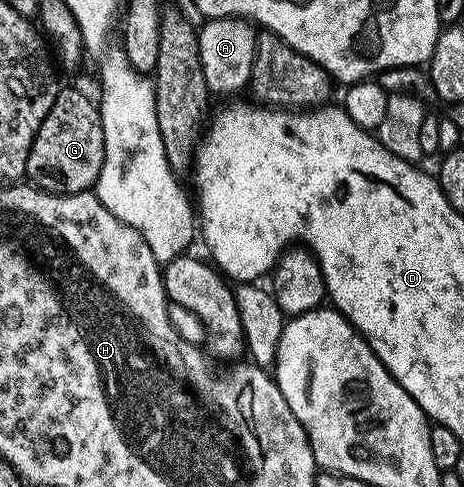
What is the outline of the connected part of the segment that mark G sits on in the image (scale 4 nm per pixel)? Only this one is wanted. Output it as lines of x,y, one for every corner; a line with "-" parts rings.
60,90
49,113
41,121
33,137
27,158
30,186
53,195
72,195
77,191
91,191
99,182
103,168
103,132
105,119
97,108
96,100
80,91

